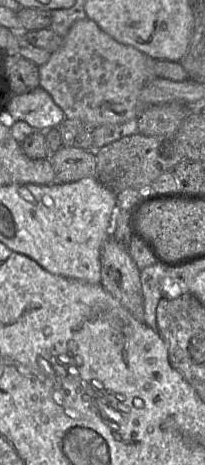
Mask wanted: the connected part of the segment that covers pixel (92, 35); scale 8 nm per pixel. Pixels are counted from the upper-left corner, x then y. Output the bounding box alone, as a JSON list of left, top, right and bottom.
[39,18,157,127]

